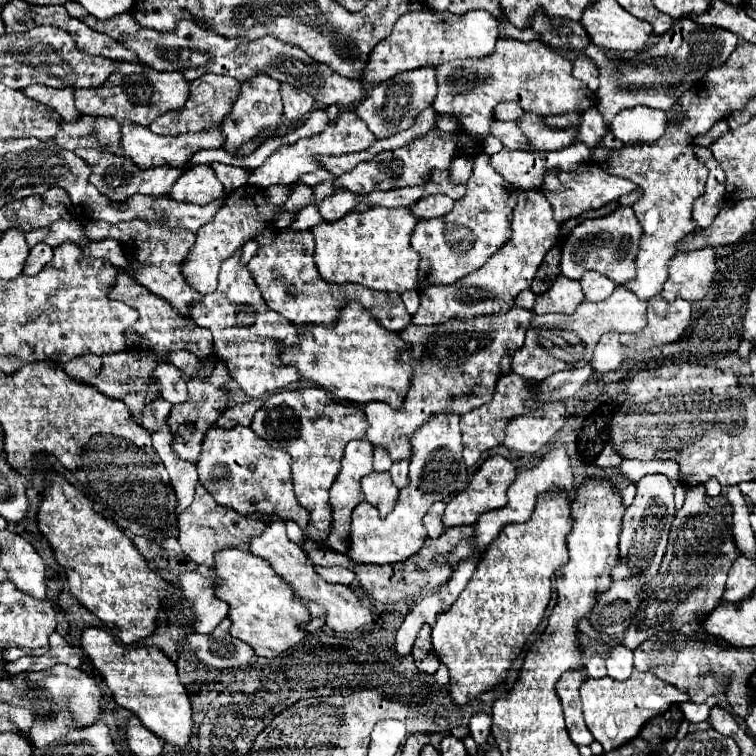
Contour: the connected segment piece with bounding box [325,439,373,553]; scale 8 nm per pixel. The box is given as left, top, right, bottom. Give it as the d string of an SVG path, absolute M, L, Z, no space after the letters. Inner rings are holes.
M367 439L361 441L351 441L345 449L345 457L343 457L343 465L341 465L341 473L335 479L333 487L331 487L331 507L333 507L333 531L331 537L325 541L327 547L335 549L335 551L345 551L347 549L347 541L349 541L349 525L351 525L351 511L355 509L355 505L359 505L361 501L365 501L365 495L361 491L361 477L373 471L373 445L367 443Z

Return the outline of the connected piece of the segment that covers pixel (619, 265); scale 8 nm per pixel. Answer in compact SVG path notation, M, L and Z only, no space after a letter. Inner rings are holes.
M617 209L601 219L589 219L577 225L563 245L561 273L569 279L579 281L585 271L597 271L607 275L615 285L625 285L635 279L635 253L639 251L641 227L635 221L631 209ZM635 237L635 239L627 239Z

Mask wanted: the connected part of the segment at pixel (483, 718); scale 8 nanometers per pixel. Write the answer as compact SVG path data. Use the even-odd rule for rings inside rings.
M477 713L469 721L469 729L471 729L471 737L475 739L475 743L485 745L489 741L489 735L491 735L491 717L485 713Z

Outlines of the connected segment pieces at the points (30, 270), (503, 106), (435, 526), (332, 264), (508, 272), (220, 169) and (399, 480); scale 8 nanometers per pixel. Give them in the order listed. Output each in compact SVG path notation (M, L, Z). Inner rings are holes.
M37 243L31 251L29 251L29 257L27 257L27 263L25 263L25 269L23 269L23 275L35 275L41 267L45 267L53 257L53 249L47 245L47 243Z
M505 101L494 108L494 117L500 121L519 121L523 117L523 109L517 103Z
M435 503L435 505L427 511L427 515L425 515L425 527L427 527L427 533L429 533L431 539L439 537L439 535L445 531L445 527L443 527L443 523L441 523L443 511L445 511L445 503Z
M373 207L365 213L349 213L333 223L321 223L311 229L315 235L315 263L317 269L327 283L359 283L375 291L389 291L389 293L405 293L417 289L417 269L419 269L419 253L411 247L409 239L415 229L417 217L411 213L411 207Z
M519 191L519 201L513 211L513 237L495 253L479 271L453 285L431 285L421 293L421 305L413 315L413 325L439 325L449 319L473 319L475 315L507 313L521 291L529 289L537 267L547 251L559 241L559 227L553 219L553 209L541 191ZM495 295L493 299L487 299ZM505 299L505 301L501 301Z
M211 163L217 179L223 183L225 189L235 191L239 187L243 187L247 183L249 171L241 169L241 167L233 167L233 165L223 165L223 163Z
M399 461L399 463L393 463L393 467L391 467L391 477L393 477L393 483L399 487L399 489L403 489L403 487L407 487L407 483L409 483L409 471L407 471L407 467L409 467L409 463L407 461Z

